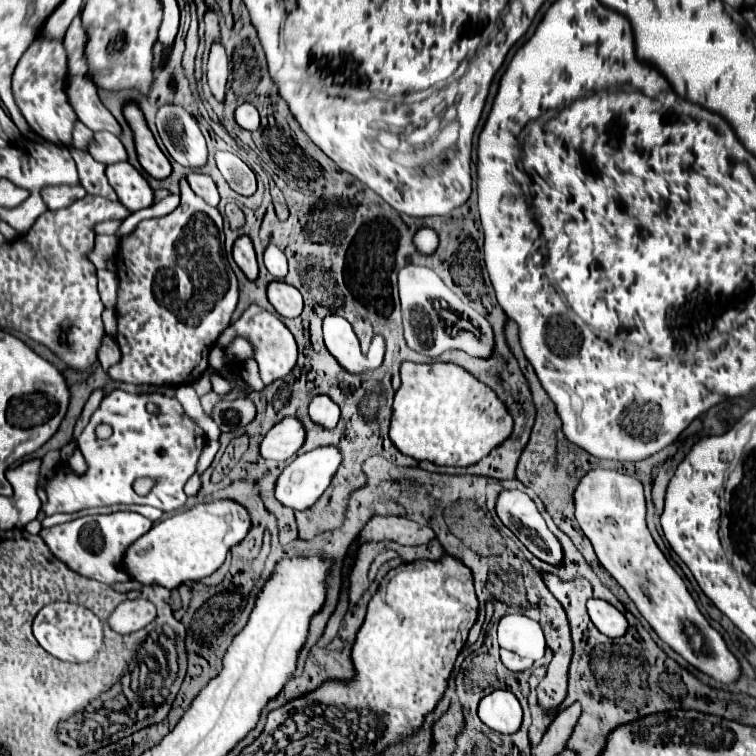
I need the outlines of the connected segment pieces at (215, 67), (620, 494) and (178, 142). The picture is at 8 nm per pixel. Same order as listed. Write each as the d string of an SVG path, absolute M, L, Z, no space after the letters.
M214 44L208 58L208 86L218 102L224 102L226 78L228 78L228 56L222 44Z
M590 470L582 476L574 490L574 516L582 532L592 542L600 564L626 590L658 638L678 652L690 666L708 674L716 682L736 682L742 674L738 658L728 650L720 632L716 632L702 616L684 580L670 566L646 528L646 500L642 482L616 470Z
M162 106L156 114L158 134L168 154L186 168L202 168L208 158L206 140L196 120L180 106Z

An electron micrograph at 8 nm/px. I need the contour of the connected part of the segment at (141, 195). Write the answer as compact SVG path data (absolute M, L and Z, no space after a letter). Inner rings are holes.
M118 162L106 166L106 178L114 192L118 194L118 200L130 208L130 210L140 210L150 206L154 202L154 192L144 180L144 176L130 166L128 162Z

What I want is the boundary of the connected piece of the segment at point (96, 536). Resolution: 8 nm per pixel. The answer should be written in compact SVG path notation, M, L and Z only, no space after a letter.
M114 512L108 516L82 516L60 526L44 528L40 530L40 536L48 544L52 554L58 560L66 562L66 566L70 566L74 572L86 578L94 578L98 582L116 584L116 582L130 580L130 576L122 570L122 564L120 564L122 550L126 550L126 546L130 546L134 538L140 538L142 534L146 534L150 526L152 522L136 512Z

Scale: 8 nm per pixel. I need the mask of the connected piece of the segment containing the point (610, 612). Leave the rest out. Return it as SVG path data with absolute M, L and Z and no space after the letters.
M588 598L586 606L588 606L590 620L602 634L606 634L610 638L618 638L626 632L628 622L612 604L598 600L598 598Z

